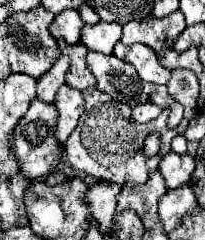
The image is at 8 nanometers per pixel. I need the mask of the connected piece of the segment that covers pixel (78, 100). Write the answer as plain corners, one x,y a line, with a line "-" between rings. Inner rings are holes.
63,85
59,91
57,91
57,97
55,97
55,107
59,111
59,123
57,123
57,131
55,131
55,137
61,145
67,143
67,137
71,135
71,131
75,129
81,113
83,113
83,93
81,91
75,91
71,89
69,85

